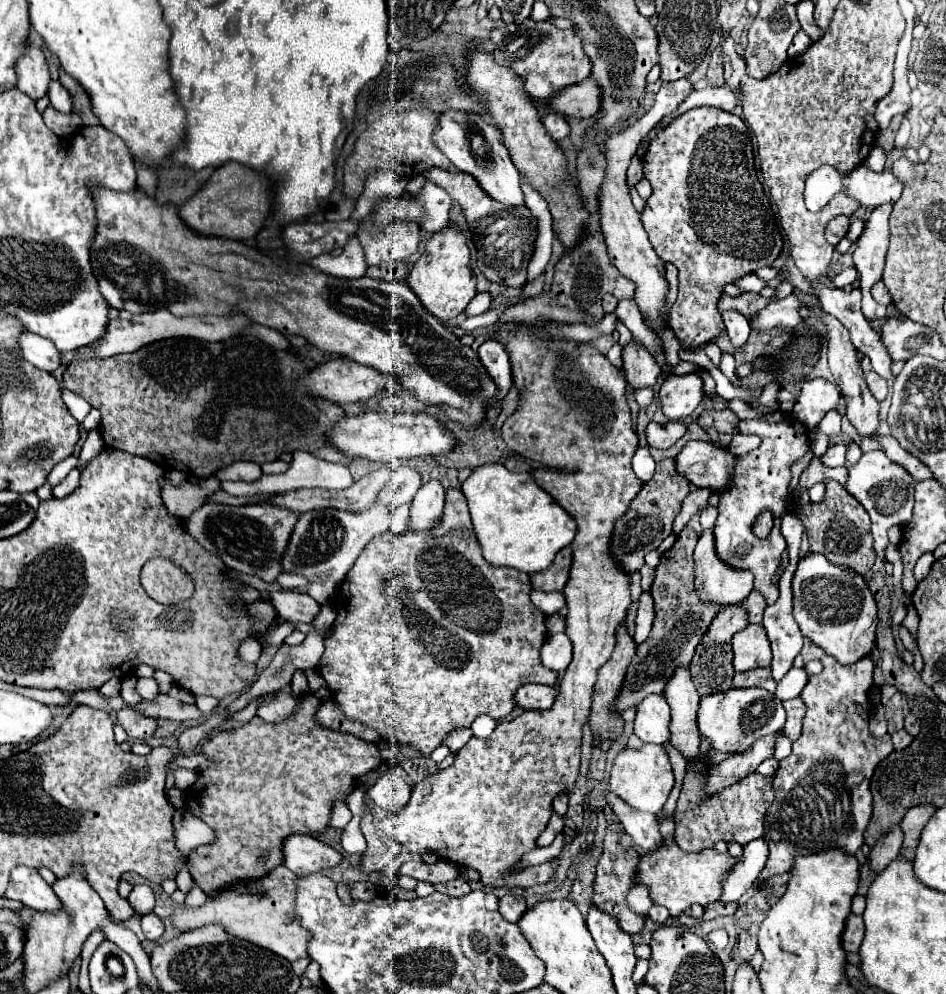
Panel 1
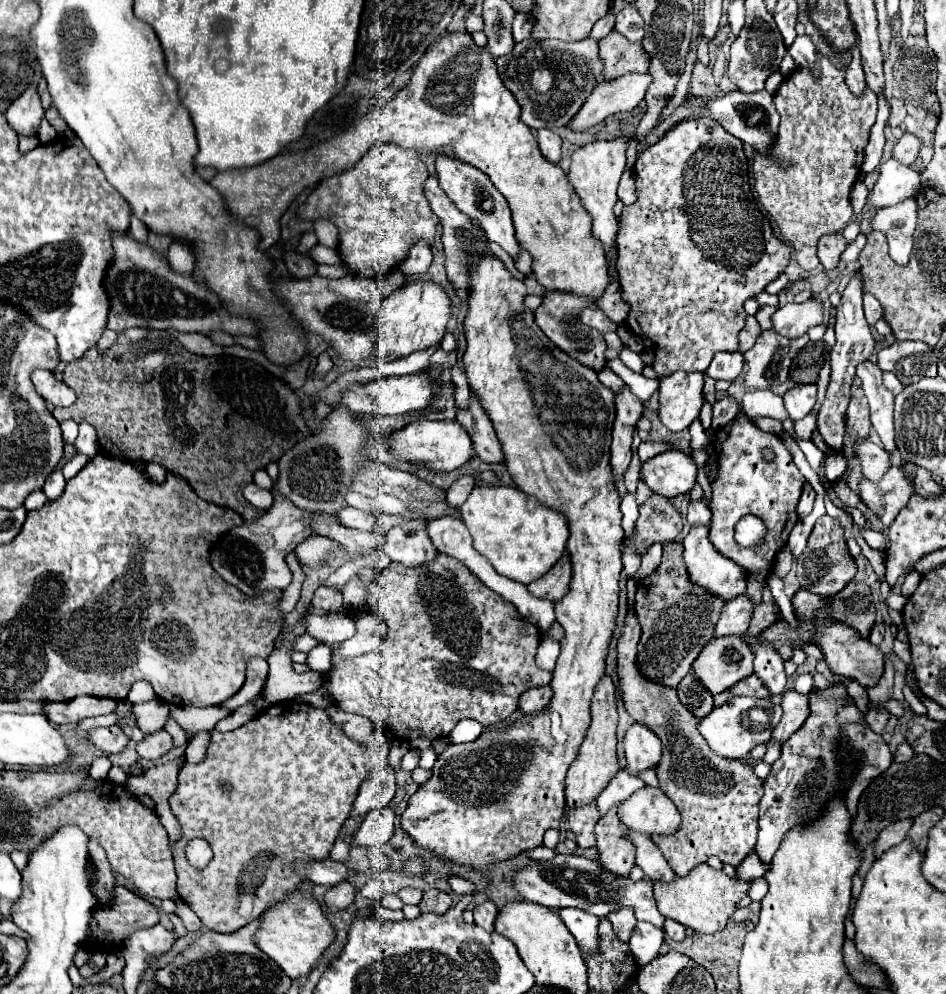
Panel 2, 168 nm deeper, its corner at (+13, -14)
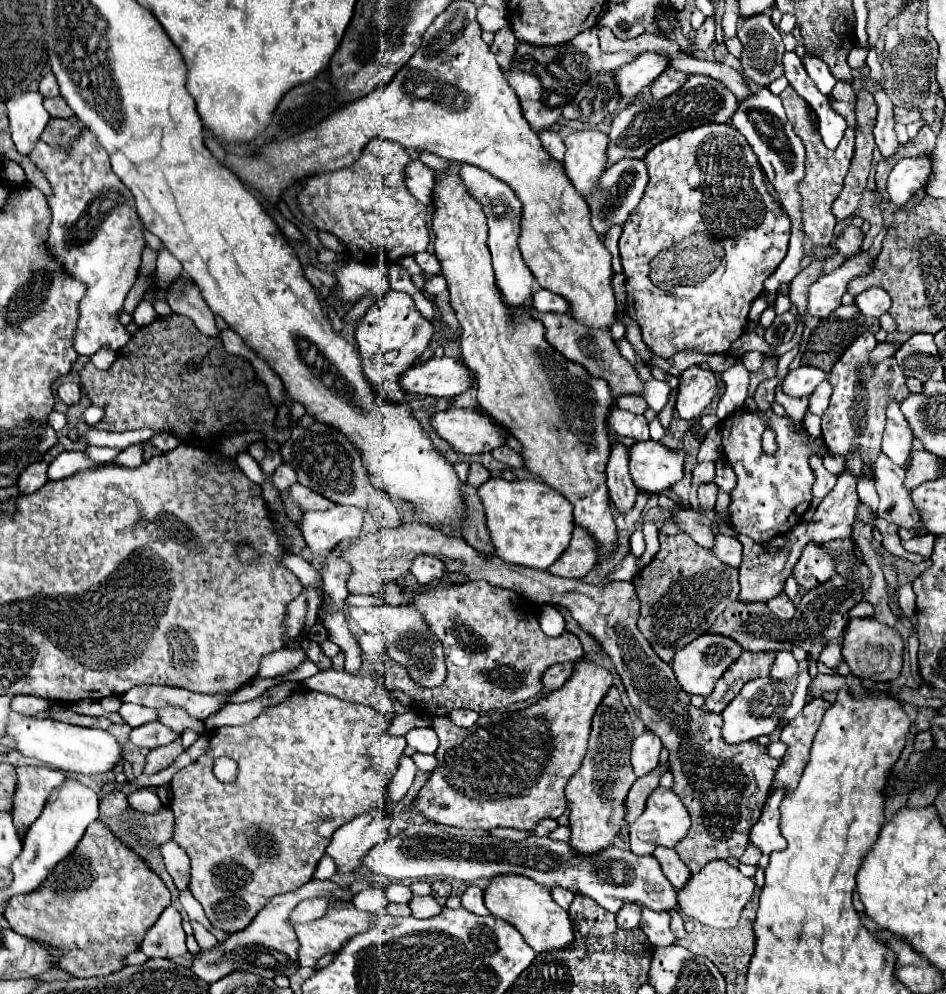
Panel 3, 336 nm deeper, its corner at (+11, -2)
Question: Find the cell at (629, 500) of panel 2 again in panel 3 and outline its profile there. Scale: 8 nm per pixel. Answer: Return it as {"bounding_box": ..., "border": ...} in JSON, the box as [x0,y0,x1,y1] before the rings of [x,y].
{"bounding_box":[630,522,646,556],"border":[[[636,522],[636,530],[634,530],[634,534],[630,536],[630,554],[642,556],[644,546],[646,546],[646,544],[644,544],[644,536],[642,536],[642,524]]]}

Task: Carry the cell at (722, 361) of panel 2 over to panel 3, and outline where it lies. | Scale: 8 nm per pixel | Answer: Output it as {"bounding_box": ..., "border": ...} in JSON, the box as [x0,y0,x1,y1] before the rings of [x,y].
{"bounding_box":[742,352,764,372],"border":[[[746,352],[746,354],[742,356],[742,362],[744,362],[744,366],[746,366],[750,372],[756,372],[756,370],[760,370],[760,366],[762,366],[762,362],[764,362],[764,356],[762,356],[760,352]]]}

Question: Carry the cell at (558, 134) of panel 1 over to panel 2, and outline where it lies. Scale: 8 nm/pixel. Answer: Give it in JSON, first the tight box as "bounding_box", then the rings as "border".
{"bounding_box":[536,130,562,162],"border":[[[536,130],[536,140],[540,144],[540,150],[544,154],[546,160],[550,162],[558,162],[560,160],[560,146],[562,146],[562,138],[558,134],[554,134],[552,130]]]}

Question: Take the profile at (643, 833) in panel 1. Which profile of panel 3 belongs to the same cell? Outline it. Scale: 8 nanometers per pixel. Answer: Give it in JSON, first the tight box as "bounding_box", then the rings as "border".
{"bounding_box":[654,848,692,890],"border":[[[656,848],[654,850],[654,858],[660,862],[660,866],[664,870],[664,876],[672,882],[672,886],[676,890],[682,890],[686,886],[686,882],[690,880],[692,872],[680,860],[678,852],[676,850],[670,850],[670,848]]]}

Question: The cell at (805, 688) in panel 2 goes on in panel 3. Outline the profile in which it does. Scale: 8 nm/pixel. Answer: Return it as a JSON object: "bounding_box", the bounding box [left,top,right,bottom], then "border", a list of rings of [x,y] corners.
{"bounding_box":[820,642,844,670],"border":[[[840,642],[826,644],[824,652],[820,654],[820,662],[824,662],[828,668],[836,670],[836,666],[838,666],[840,662],[844,662],[844,656],[842,656],[842,644],[840,644]]]}

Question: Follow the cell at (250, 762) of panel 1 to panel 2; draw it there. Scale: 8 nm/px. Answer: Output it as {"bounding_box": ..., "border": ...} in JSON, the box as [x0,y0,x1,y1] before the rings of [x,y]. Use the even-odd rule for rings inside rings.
{"bounding_box":[170,700,368,932],"border":[[[286,700],[280,704],[272,704],[266,712],[262,712],[260,716],[254,716],[250,722],[246,722],[244,726],[232,730],[232,732],[212,732],[210,736],[210,746],[206,750],[206,758],[198,764],[190,764],[186,762],[180,768],[178,774],[178,788],[176,792],[170,796],[170,808],[174,812],[174,816],[180,822],[180,840],[174,842],[174,846],[170,844],[174,864],[176,864],[176,874],[178,874],[178,894],[180,898],[196,912],[196,916],[202,920],[202,926],[206,926],[208,930],[214,932],[234,932],[242,926],[246,926],[248,922],[256,920],[260,916],[260,912],[264,912],[264,908],[268,908],[268,904],[272,904],[272,900],[280,900],[280,896],[286,896],[292,888],[298,888],[302,884],[302,880],[296,880],[296,876],[292,876],[292,860],[320,860],[320,858],[328,858],[330,850],[338,838],[338,832],[342,828],[342,824],[346,822],[354,798],[358,796],[358,788],[364,782],[364,778],[368,776],[368,752],[364,752],[364,748],[360,748],[360,744],[352,744],[352,740],[348,740],[348,736],[344,736],[344,732],[340,732],[340,728],[336,728],[334,724],[328,724],[328,716],[324,716],[324,710],[314,708],[306,702],[300,700]],[[192,838],[204,838],[208,840],[214,858],[212,862],[204,868],[204,870],[192,870],[192,866],[186,862],[185,846],[188,840]]]}

